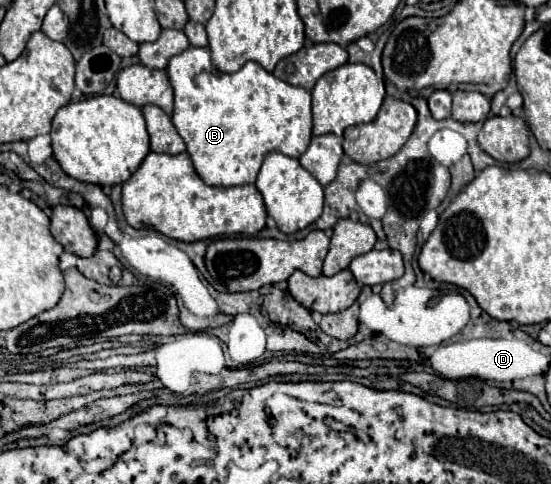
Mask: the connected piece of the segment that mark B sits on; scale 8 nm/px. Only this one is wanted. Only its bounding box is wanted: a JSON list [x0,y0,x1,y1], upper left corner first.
[166,47,312,187]

